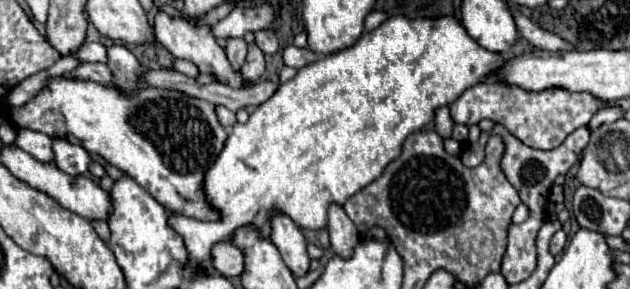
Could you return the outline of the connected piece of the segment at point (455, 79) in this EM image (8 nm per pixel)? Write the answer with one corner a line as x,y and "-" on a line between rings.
392,16
378,28
364,32
352,48
322,56
300,68
292,80
280,84
274,96
250,114
246,124
234,124
224,150
206,172
206,200
220,210
222,218
218,222
200,222
170,214
172,228
184,238
190,264
202,266
210,260
212,244
228,240
240,226
256,224
262,236
268,238
270,208
288,214
300,228
324,228
330,202
344,204
352,194
376,180
386,164
402,152
402,140
406,140
410,132
418,132
430,124
436,108
450,106
466,88
488,80
490,72
494,72
502,60
506,60
502,54
478,46
456,16
440,16
434,20

